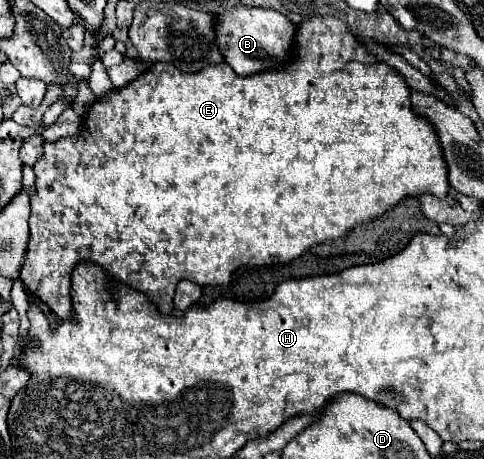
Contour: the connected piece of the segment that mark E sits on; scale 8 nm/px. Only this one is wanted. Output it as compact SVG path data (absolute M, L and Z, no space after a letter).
M313 17L299 25L295 61L281 71L263 71L247 79L235 77L231 67L211 65L197 73L185 75L171 63L153 63L143 75L121 89L111 89L107 95L95 99L81 123L79 135L67 135L53 143L43 143L43 155L33 165L37 175L33 191L33 219L31 241L27 247L25 263L21 265L21 281L25 289L39 299L69 299L69 275L79 261L93 261L107 269L115 279L129 287L143 291L161 313L171 314L175 287L179 281L189 279L199 285L227 285L231 273L243 265L261 267L275 263L289 263L299 257L307 247L339 239L355 225L365 223L389 207L399 203L405 195L431 193L445 197L449 189L447 167L441 157L437 135L433 127L411 113L409 87L389 65L377 61L355 39L347 25L333 17Z

